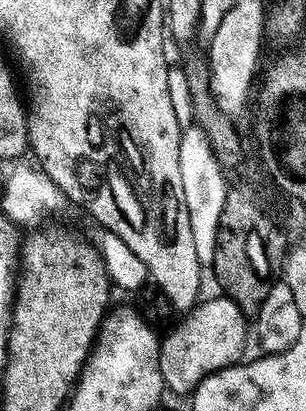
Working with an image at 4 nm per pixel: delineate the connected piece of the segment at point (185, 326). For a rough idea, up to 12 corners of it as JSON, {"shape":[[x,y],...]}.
{"shape":[[227,296],[196,303],[160,340],[169,391],[235,366],[249,319]]}

